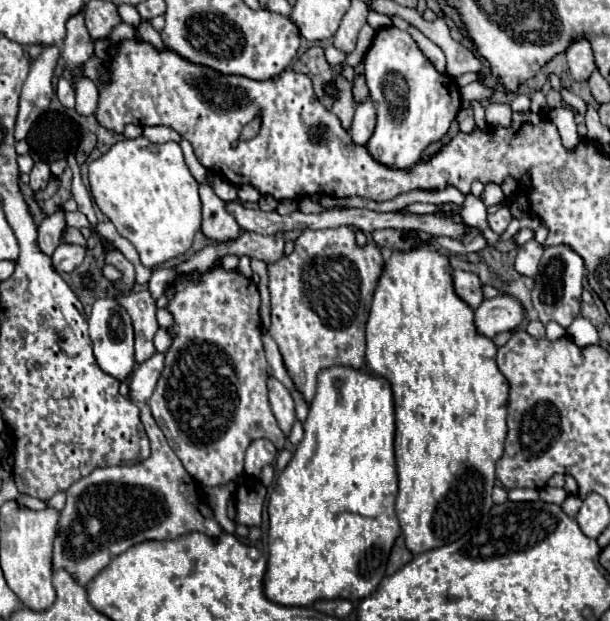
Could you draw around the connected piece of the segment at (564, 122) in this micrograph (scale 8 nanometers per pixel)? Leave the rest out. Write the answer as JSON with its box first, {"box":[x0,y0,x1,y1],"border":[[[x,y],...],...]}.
{"box":[549,106,579,150],"border":[[[561,106],[561,108],[553,108],[549,112],[551,122],[559,128],[559,134],[563,138],[563,144],[567,150],[575,148],[575,144],[579,142],[579,134],[577,134],[577,122],[575,122],[575,112],[569,106]]]}

